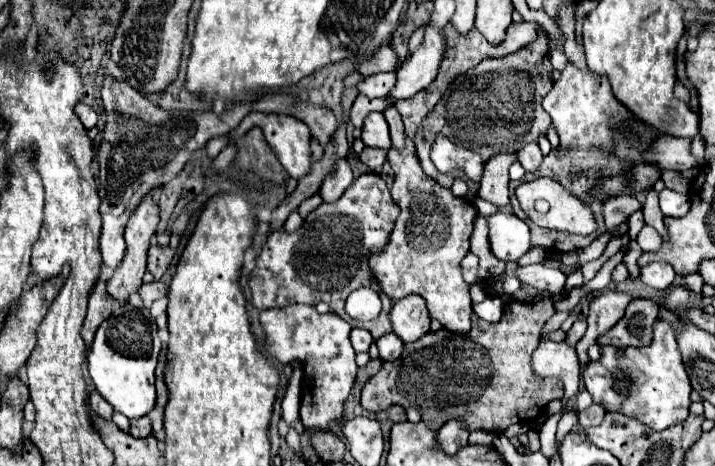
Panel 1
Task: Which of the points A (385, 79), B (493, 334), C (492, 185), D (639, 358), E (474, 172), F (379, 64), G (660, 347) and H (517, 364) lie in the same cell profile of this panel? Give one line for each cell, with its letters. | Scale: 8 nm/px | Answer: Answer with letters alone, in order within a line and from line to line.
A
B H
C
D G
E
F

